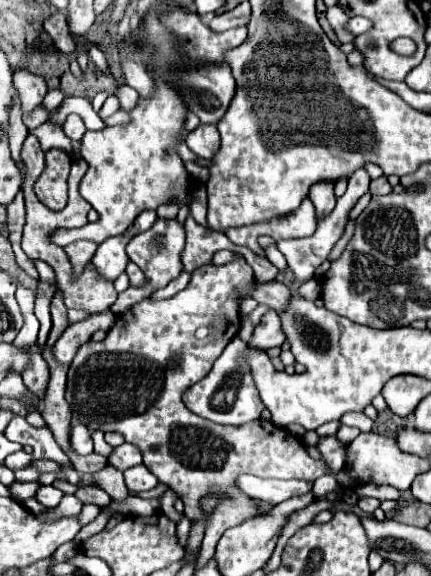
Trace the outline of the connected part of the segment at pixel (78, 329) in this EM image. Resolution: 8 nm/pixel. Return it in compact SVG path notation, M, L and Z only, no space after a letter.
M101 312L101 314L93 314L81 322L69 324L67 330L61 334L61 338L55 342L53 346L53 354L59 362L69 364L73 360L73 354L77 354L79 346L83 346L93 332L97 330L105 330L109 332L109 328L115 322L115 314L113 312Z

